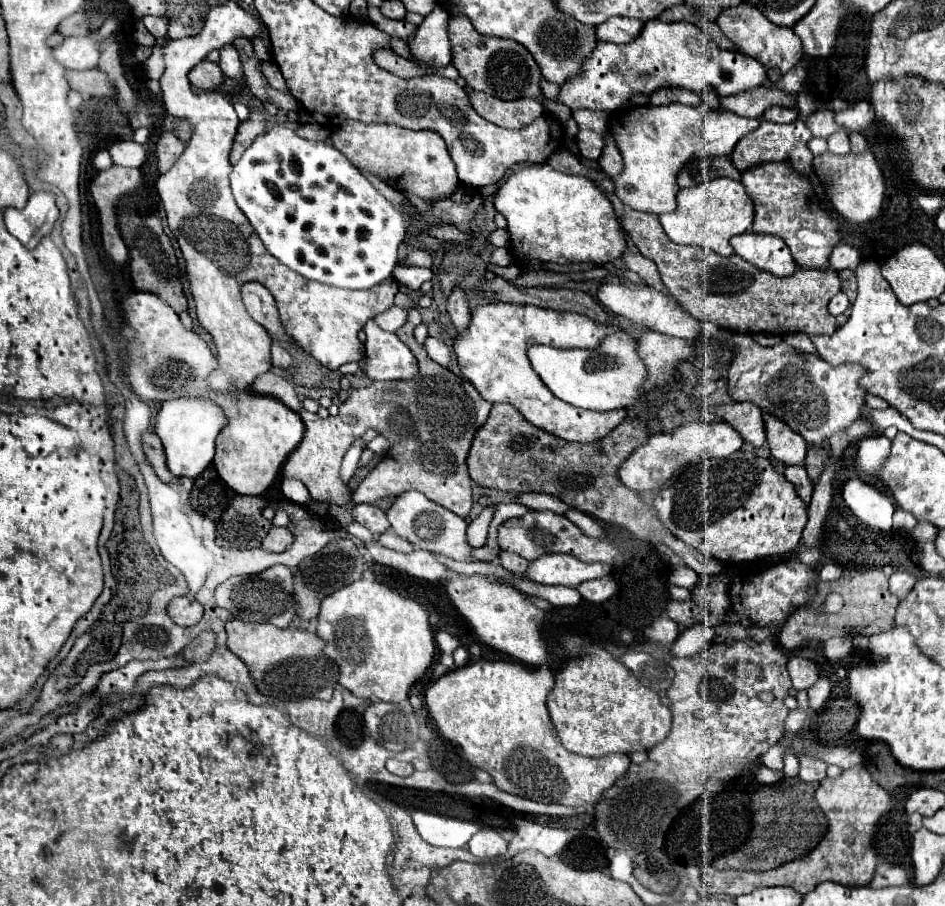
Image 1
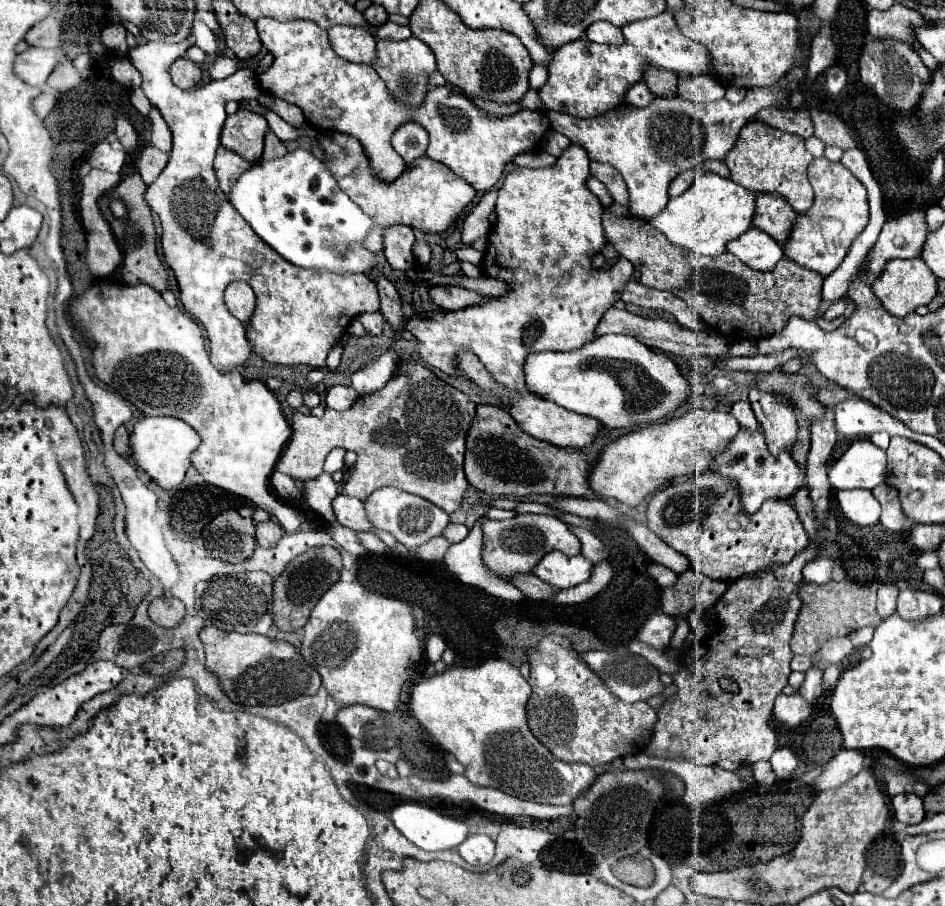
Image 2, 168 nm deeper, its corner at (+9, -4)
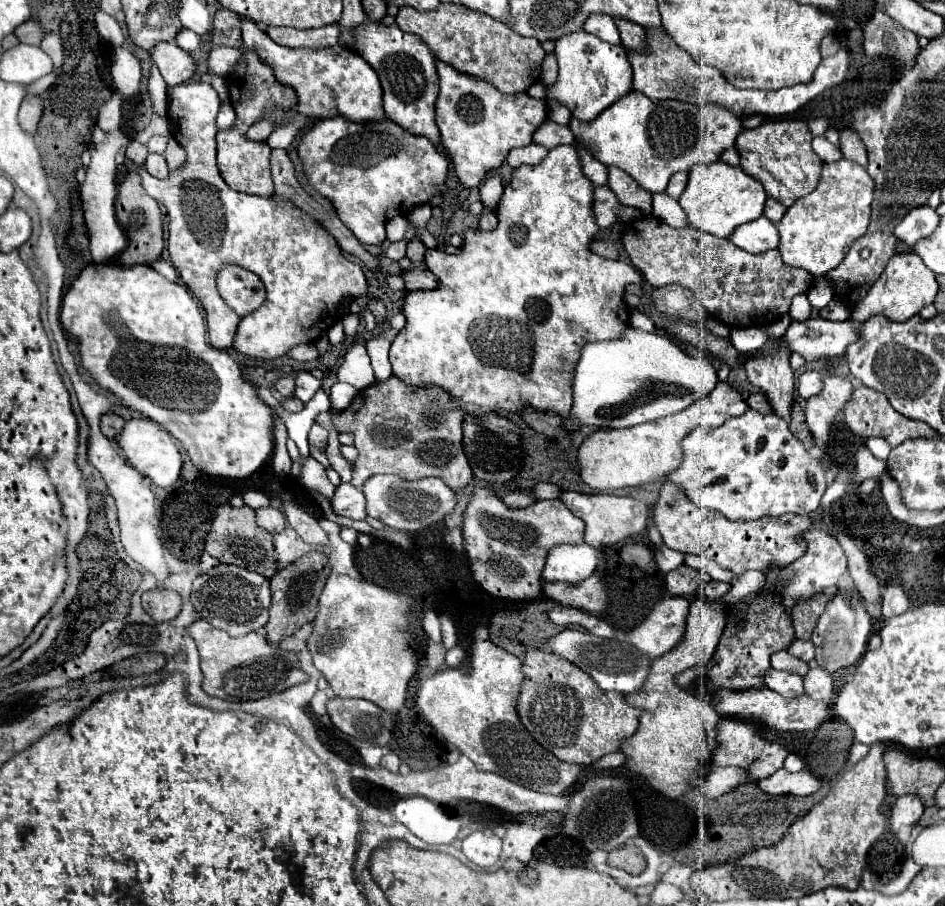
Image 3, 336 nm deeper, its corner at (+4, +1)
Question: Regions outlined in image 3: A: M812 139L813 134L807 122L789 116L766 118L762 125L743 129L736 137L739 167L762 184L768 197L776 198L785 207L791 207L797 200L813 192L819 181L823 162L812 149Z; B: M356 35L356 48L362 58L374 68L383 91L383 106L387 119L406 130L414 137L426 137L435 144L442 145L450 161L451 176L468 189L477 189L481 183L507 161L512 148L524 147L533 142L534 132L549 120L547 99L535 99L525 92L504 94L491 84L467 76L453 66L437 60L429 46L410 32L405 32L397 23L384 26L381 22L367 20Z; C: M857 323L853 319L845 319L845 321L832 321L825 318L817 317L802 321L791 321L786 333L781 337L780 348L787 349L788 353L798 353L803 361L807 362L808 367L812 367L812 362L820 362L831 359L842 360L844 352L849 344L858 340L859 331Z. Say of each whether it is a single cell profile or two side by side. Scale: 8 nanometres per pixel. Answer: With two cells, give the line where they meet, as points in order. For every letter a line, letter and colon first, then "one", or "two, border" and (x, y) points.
A: one
B: two, border (437, 60), (438, 93), (434, 120), (439, 133), (438, 143)
C: one

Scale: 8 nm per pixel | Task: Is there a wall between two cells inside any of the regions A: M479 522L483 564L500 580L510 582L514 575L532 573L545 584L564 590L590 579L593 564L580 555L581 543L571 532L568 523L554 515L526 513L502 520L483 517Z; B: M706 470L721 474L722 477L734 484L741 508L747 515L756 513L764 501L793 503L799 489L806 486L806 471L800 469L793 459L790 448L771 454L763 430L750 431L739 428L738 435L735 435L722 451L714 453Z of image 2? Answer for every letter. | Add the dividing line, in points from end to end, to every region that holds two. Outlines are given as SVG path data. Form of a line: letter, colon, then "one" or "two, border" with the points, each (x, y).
A: two, border (579, 554), (570, 555), (561, 550), (553, 549), (536, 563), (532, 572)
B: one

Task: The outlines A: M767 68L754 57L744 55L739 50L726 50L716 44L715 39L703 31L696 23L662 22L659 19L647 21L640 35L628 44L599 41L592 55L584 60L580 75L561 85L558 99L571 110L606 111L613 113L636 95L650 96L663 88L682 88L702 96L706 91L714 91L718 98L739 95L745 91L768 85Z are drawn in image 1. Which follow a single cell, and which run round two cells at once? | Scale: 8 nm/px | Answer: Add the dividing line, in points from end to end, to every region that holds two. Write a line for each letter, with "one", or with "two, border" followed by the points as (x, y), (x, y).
A: one

